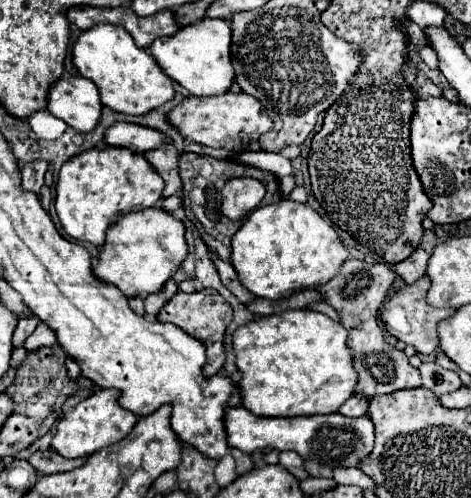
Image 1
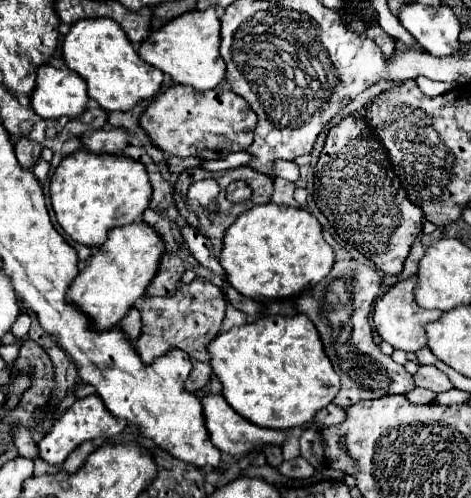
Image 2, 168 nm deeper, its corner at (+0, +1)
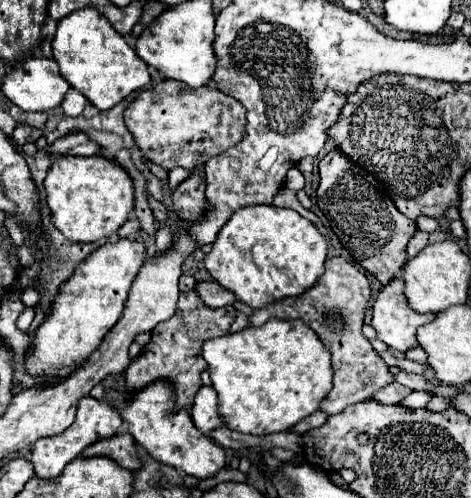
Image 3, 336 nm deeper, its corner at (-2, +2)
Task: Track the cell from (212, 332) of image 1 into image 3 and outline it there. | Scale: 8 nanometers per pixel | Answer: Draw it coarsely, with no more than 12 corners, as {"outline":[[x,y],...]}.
{"outline":[[197,290],[151,330],[125,370],[127,388],[177,382],[191,408],[207,362],[201,344],[227,334],[235,308],[213,310]]}

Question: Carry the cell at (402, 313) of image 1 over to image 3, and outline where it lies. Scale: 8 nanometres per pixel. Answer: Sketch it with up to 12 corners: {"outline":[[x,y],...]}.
{"outline":[[403,278],[385,284],[371,326],[397,352],[417,346],[417,328],[435,318],[411,310]]}

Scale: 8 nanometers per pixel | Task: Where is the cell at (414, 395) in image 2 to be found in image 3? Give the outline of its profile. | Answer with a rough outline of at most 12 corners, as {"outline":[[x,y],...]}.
{"outline":[[389,384],[373,400],[381,404],[399,404],[411,394],[401,384]]}

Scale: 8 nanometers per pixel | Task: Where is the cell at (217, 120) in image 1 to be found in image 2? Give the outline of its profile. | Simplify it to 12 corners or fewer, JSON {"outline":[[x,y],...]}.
{"outline":[[173,85],[139,125],[167,155],[223,159],[253,143],[233,91]]}

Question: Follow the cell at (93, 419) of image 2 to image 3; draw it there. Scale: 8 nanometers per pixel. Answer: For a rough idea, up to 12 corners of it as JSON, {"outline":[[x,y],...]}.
{"outline":[[85,396],[75,422],[31,448],[39,478],[57,478],[81,450],[119,432],[105,400]]}

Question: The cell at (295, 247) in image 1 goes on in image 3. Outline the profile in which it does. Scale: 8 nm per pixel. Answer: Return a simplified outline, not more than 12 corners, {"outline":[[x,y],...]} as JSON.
{"outline":[[273,204],[231,214],[205,268],[251,308],[323,276],[327,240]]}

